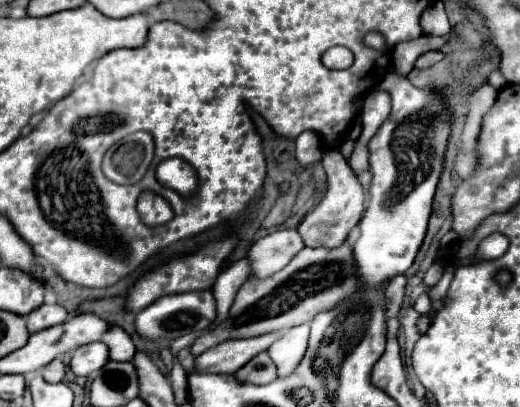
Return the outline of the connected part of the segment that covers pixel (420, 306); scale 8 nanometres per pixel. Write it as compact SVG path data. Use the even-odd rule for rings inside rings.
M424 291L424 293L418 297L418 301L414 303L414 309L416 309L418 313L430 313L430 311L432 311L432 297L430 297L430 291Z

